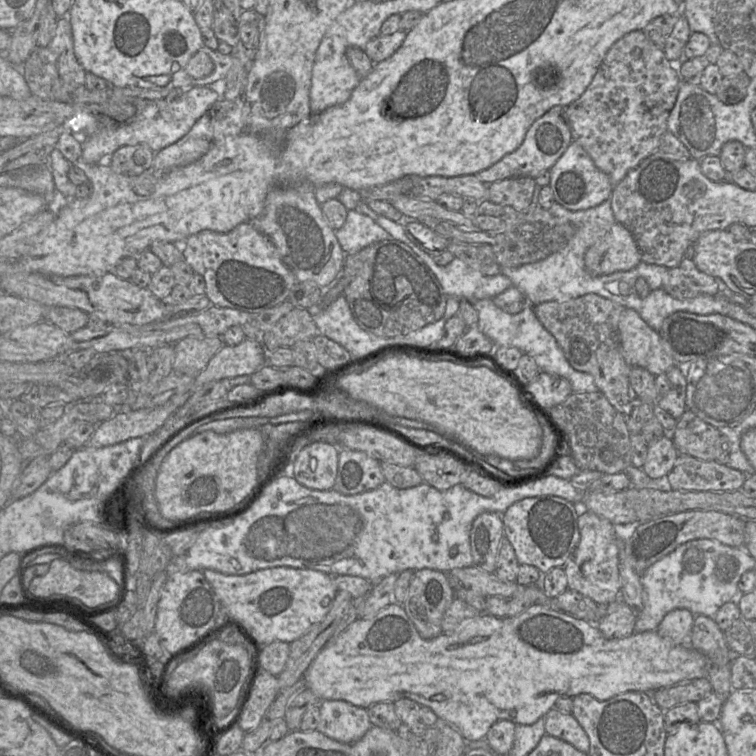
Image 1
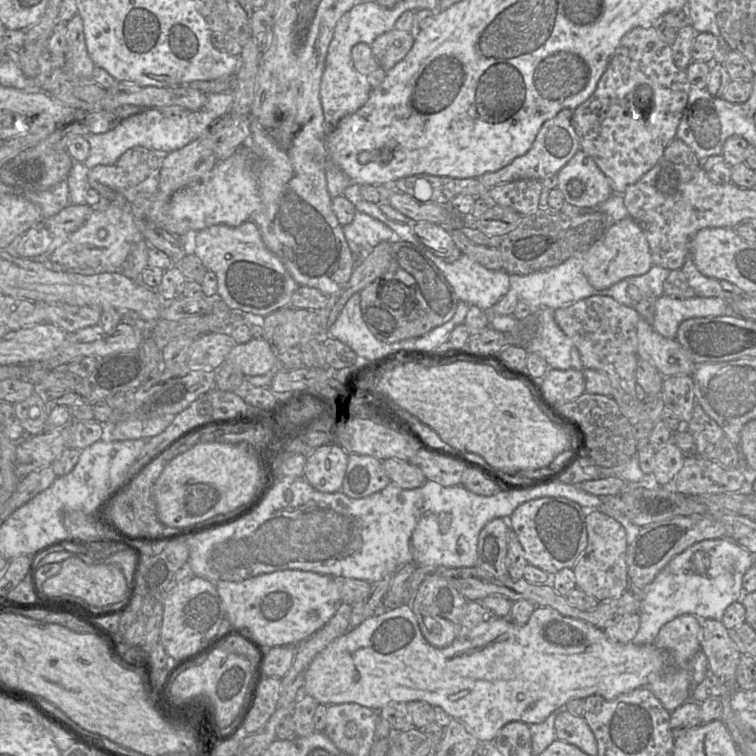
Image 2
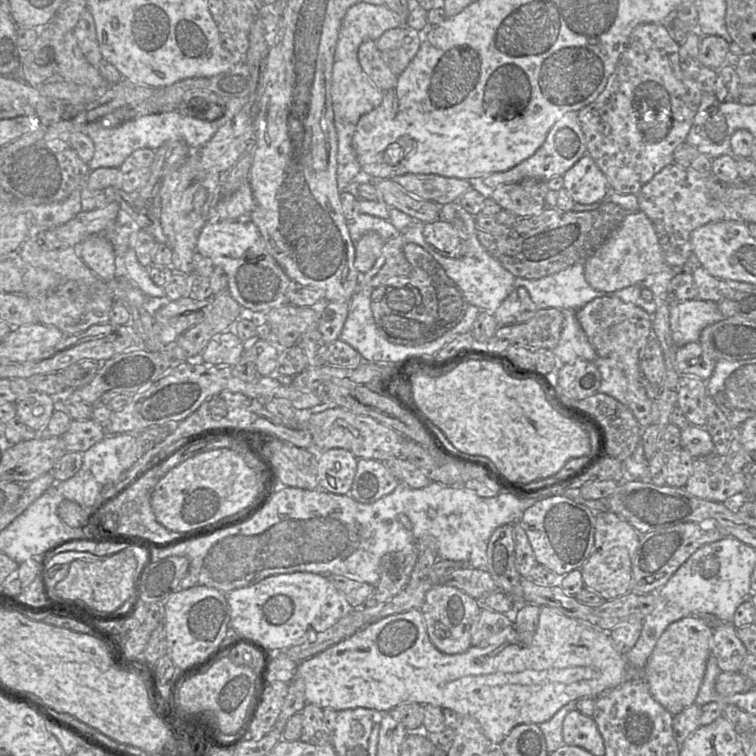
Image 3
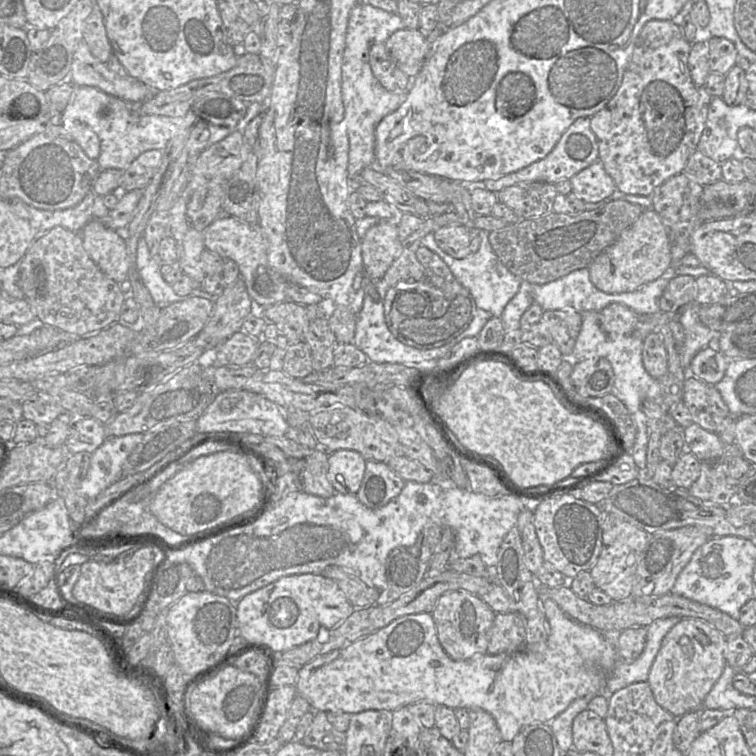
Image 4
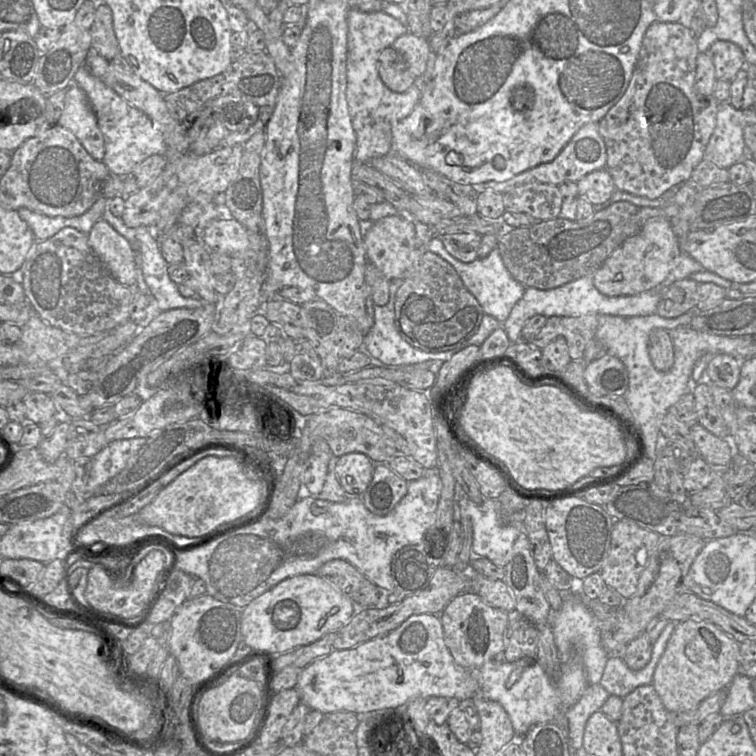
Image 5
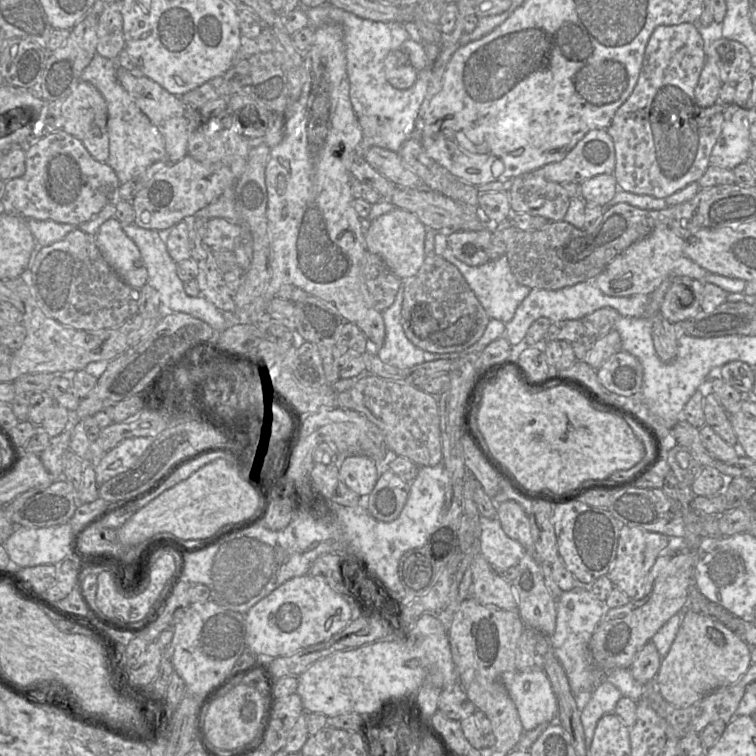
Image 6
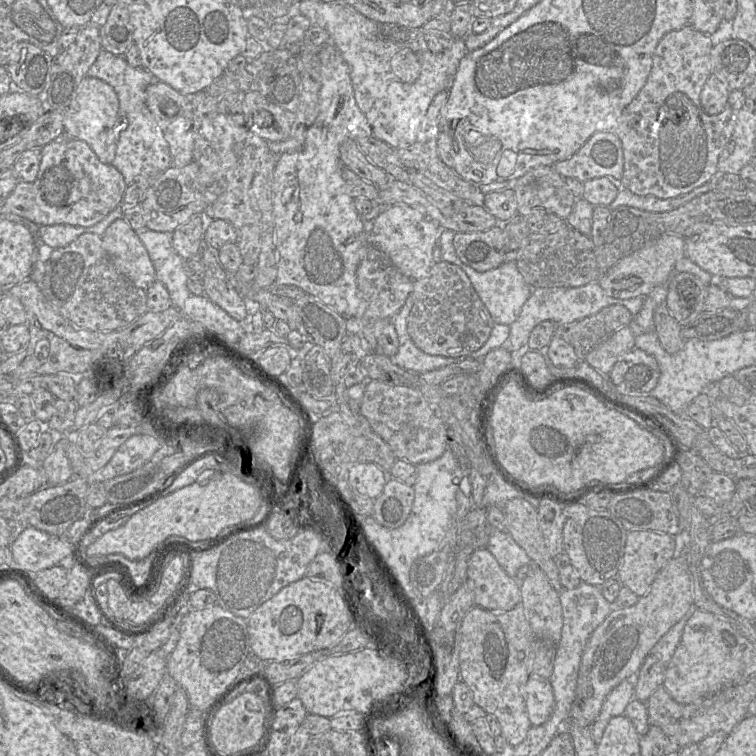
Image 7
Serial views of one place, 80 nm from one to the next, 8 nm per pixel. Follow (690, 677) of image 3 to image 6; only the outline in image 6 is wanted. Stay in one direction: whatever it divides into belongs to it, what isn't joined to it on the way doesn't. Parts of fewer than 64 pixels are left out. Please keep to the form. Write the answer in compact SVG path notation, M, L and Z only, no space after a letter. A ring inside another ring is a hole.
M689 611L654 681L669 704L676 708L691 707L715 690L737 683L752 665L751 647L755 646L749 646L720 621Z

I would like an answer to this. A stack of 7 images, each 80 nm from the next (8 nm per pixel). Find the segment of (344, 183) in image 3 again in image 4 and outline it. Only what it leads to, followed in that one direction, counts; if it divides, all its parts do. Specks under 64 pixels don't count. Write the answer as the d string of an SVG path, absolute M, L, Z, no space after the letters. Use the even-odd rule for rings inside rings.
M363 2L355 5L350 11L342 62L341 92L349 138L348 175L351 180L359 178L364 169L376 166L376 127L385 116L396 111L407 97L407 92L392 93L381 86L371 70L370 48L374 44L384 44L394 32L405 29L405 27L398 14Z

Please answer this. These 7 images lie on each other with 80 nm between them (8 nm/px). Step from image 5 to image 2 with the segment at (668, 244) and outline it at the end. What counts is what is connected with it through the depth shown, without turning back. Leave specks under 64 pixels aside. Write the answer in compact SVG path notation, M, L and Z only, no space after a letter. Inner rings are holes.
M627 217L611 224L606 233L586 250L583 274L594 288L604 290L627 277L643 275L652 266L649 244L642 228L634 219Z

